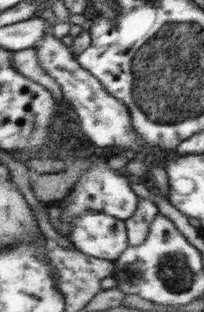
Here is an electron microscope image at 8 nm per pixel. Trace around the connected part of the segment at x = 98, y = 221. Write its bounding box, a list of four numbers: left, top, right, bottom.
[68,209,129,262]

